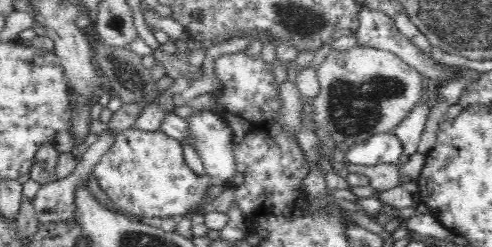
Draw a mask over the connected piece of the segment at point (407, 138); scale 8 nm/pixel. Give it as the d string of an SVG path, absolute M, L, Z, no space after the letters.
M420 102L412 108L406 119L403 119L391 131L402 142L403 151L400 165L404 165L408 161L408 156L418 152L418 142L420 137L422 137L422 133L424 133L424 127L426 127L426 121L428 121L428 113L430 113L430 107L424 102Z

